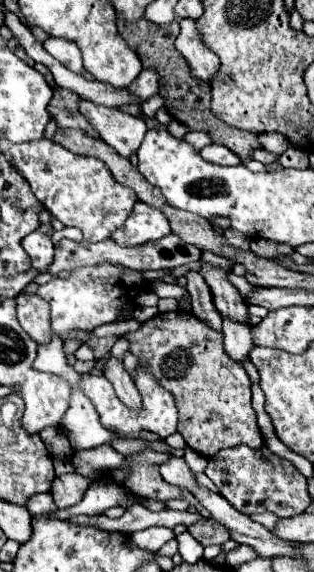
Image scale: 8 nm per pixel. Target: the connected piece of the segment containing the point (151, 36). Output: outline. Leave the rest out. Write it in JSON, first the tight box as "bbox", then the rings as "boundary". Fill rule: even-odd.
{"bbox":[117,19,261,161],"boundary":[[[117,19],[117,29],[119,29],[121,37],[127,41],[127,45],[137,53],[143,67],[145,69],[153,67],[155,73],[159,75],[159,95],[165,99],[165,109],[173,119],[185,123],[191,131],[207,131],[211,135],[213,143],[229,147],[243,161],[251,159],[251,151],[261,147],[257,141],[257,135],[229,127],[227,123],[223,123],[219,117],[213,115],[213,111],[209,109],[211,87],[205,85],[203,81],[193,81],[193,77],[189,77],[189,67],[185,65],[185,59],[177,53],[175,45],[173,45],[177,39],[177,33],[179,33],[177,21],[173,21],[169,25],[157,25],[157,23],[151,23],[147,19],[141,19],[135,25],[125,25],[125,21]]]}

